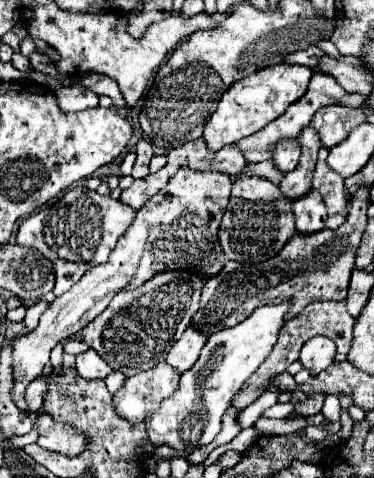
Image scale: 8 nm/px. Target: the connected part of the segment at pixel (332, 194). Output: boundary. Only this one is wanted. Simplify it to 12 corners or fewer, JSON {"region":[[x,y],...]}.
{"region":[[328,151],[318,153],[314,189],[328,209],[328,229],[344,223],[344,179],[326,165]]}

